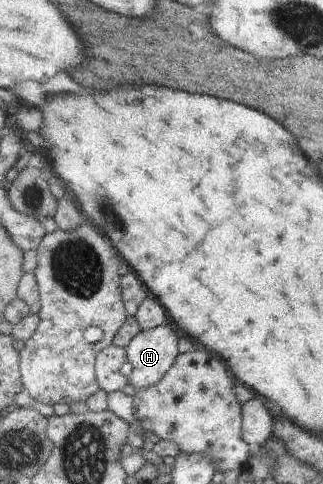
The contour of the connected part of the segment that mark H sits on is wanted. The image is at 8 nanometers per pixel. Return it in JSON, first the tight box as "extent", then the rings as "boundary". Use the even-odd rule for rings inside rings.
{"extent":[126,323,180,391],"boundary":[[[167,323],[165,326],[159,326],[149,332],[141,331],[140,334],[126,347],[128,351],[128,378],[129,383],[134,387],[135,391],[147,389],[156,386],[166,373],[175,365],[175,360],[180,354],[180,338],[175,335],[171,328],[175,324]]]}

